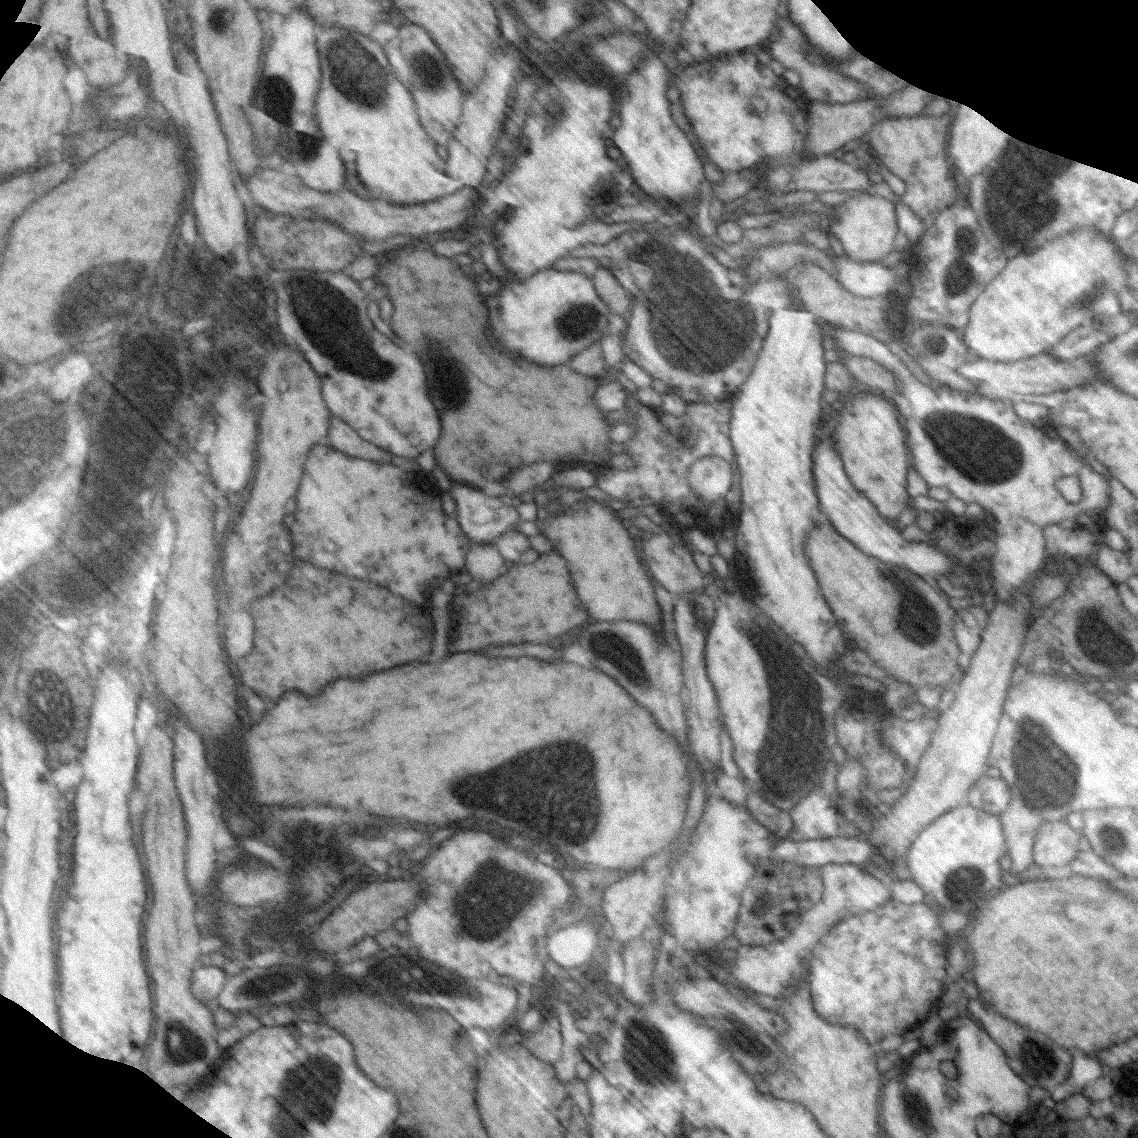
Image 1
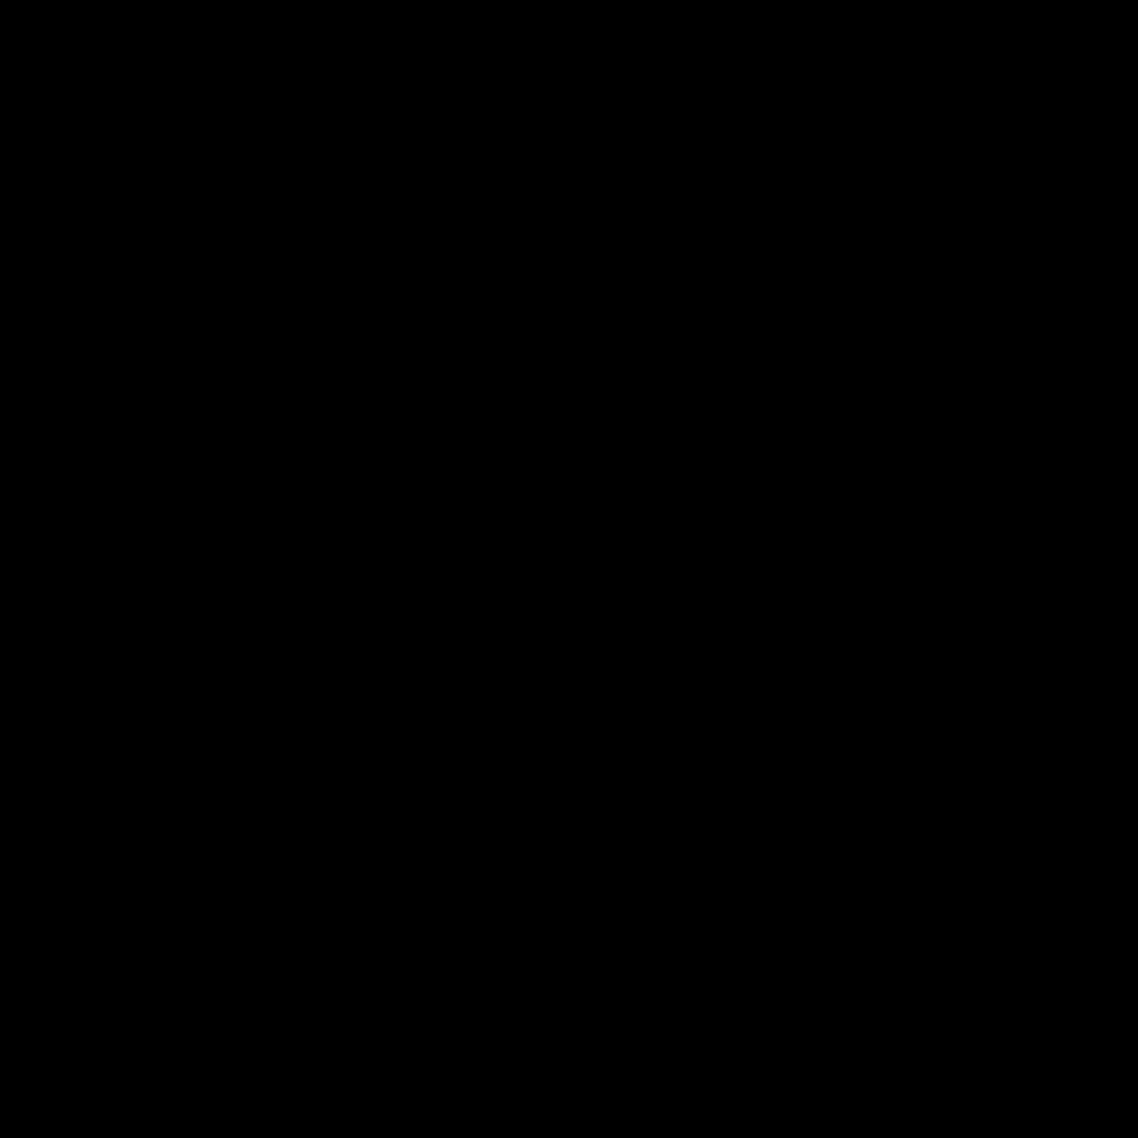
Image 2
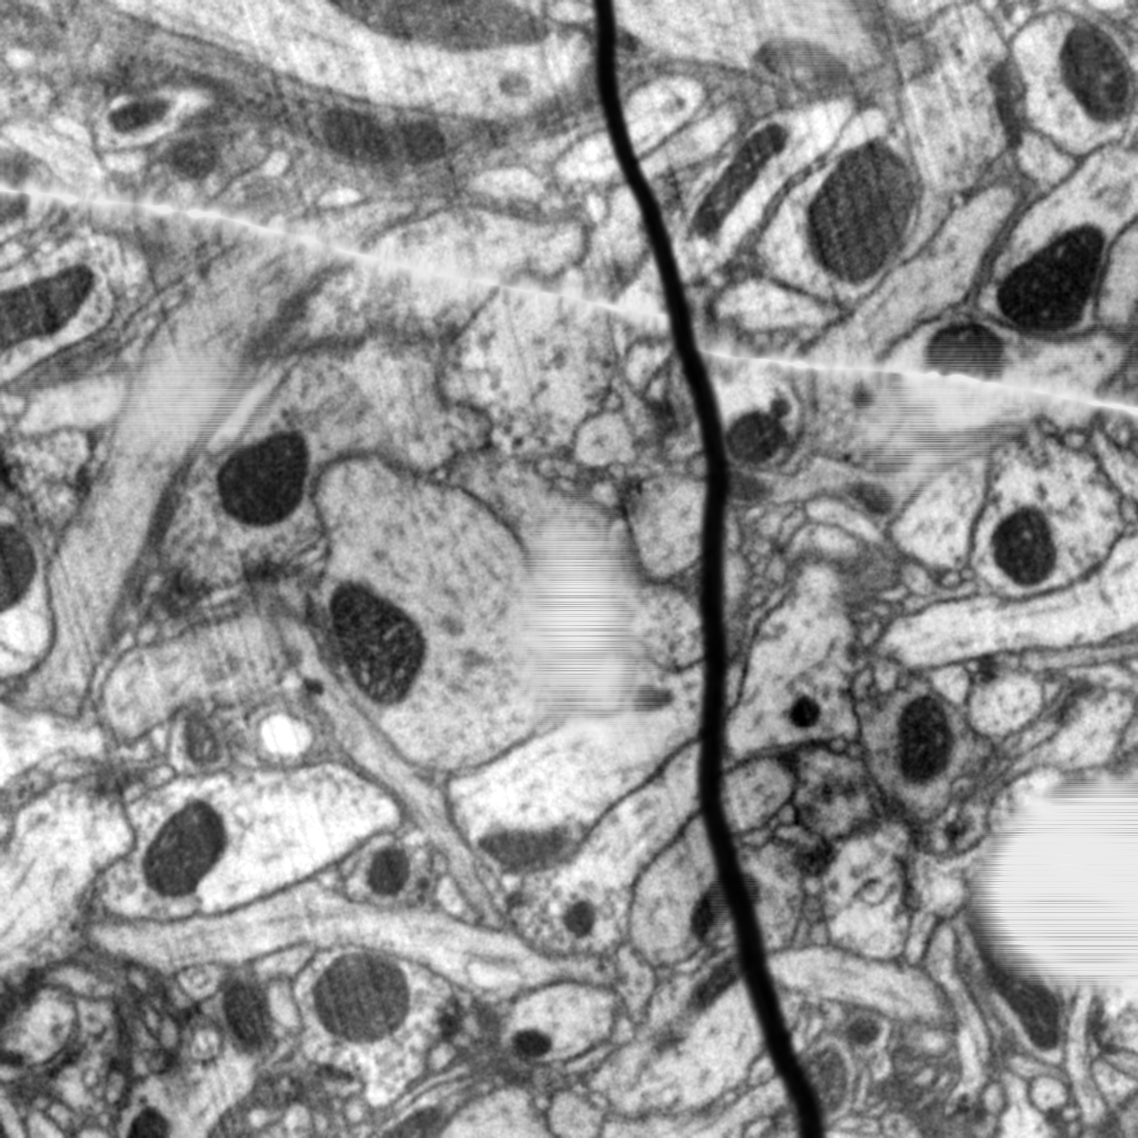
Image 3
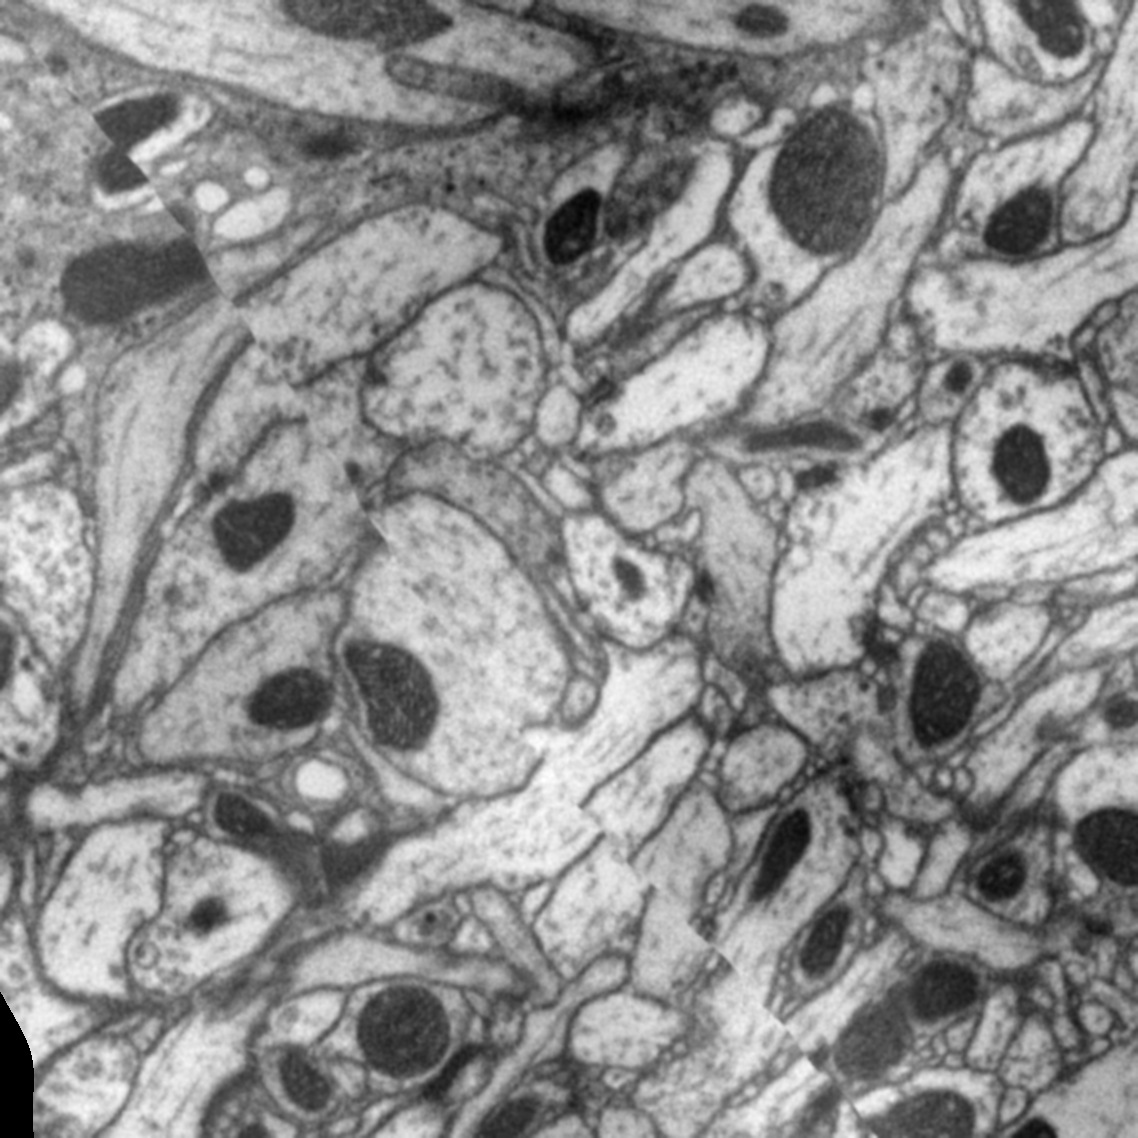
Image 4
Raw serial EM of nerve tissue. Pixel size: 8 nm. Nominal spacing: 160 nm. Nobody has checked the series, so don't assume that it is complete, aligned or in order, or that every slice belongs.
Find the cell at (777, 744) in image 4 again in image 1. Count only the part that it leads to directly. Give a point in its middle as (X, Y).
(868, 441)

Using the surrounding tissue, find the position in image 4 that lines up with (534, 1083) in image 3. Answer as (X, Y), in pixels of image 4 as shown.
(577, 1102)

